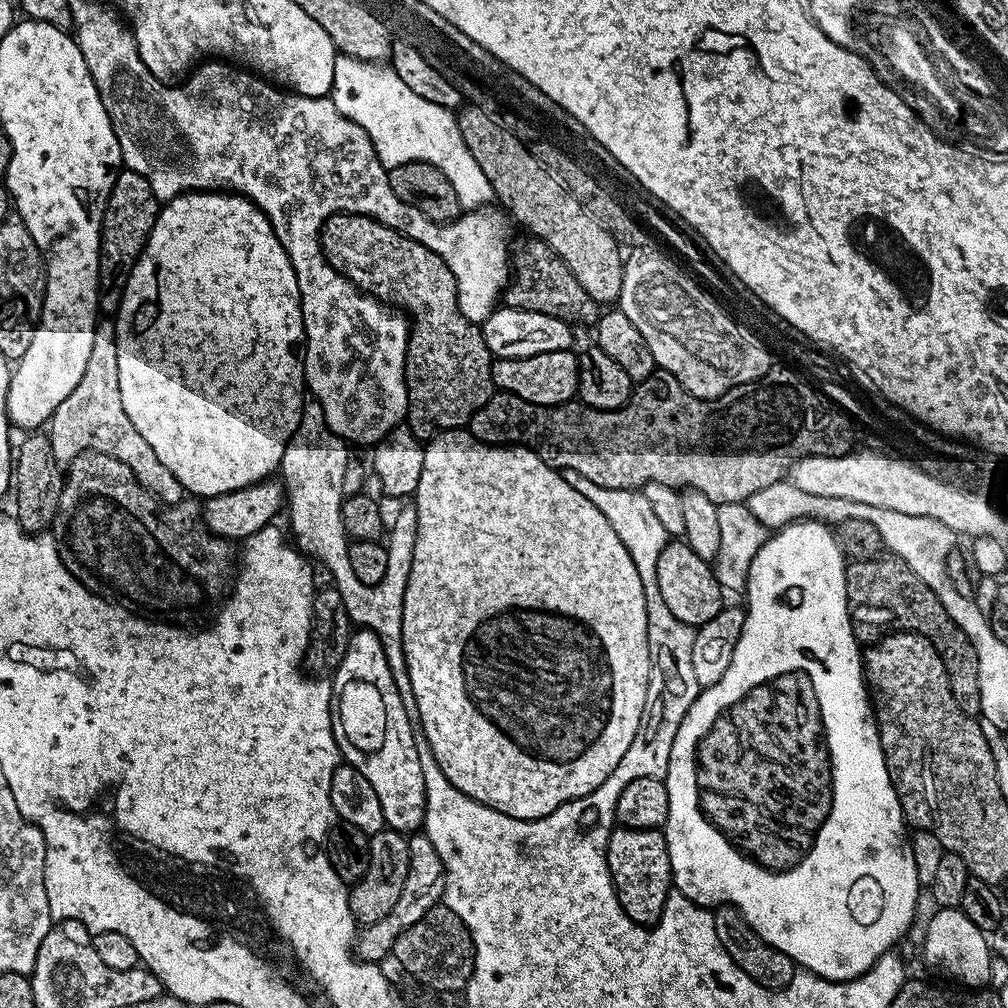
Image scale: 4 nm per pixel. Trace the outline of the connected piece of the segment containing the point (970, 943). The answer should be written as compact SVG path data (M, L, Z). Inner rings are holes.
M941 908L933 911L932 921L924 932L924 960L932 968L945 972L957 980L960 986L972 990L980 990L988 984L990 978L990 962L993 951L989 947L989 937L959 908Z

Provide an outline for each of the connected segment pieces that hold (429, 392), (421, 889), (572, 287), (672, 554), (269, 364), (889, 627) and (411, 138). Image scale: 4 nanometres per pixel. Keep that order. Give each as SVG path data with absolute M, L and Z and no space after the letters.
M338 212L326 218L320 227L320 246L326 262L335 268L342 264L340 248L352 248L356 256L362 255L364 248L373 248L376 272L368 268L364 276L359 276L349 271L348 281L381 304L399 310L410 321L404 363L408 391L406 426L422 442L433 439L437 433L456 430L452 428L463 429L492 396L494 357L486 346L481 325L468 320L458 306L456 279L450 266L422 242L414 242L414 238L403 236L380 220L353 212Z
M412 834L408 836L408 873L406 882L402 885L402 895L398 897L398 902L394 902L394 910L386 914L373 924L363 925L359 929L354 951L359 959L368 964L380 964L387 961L392 954L394 942L398 942L398 934L402 930L410 930L426 910L430 910L435 904L441 903L444 898L444 867L442 858L438 858L438 850L434 850L434 842L423 834Z
M528 238L528 241L525 244L515 245L514 251L510 256L511 272L510 279L502 293L502 304L506 308L521 308L527 312L537 312L538 314L546 314L547 316L559 316L560 319L566 320L569 322L577 322L576 320L581 320L582 323L588 324L588 326L595 325L596 321L600 318L601 309L598 307L596 300L590 298L590 294L586 294L586 290L582 288L581 283L578 282L578 278L574 278L574 274L570 274L570 270L559 260L556 253L552 251L552 247L549 244L544 243L542 240L537 240L535 238Z
M680 538L669 539L665 548L658 556L656 567L658 590L662 594L662 602L670 609L670 614L678 618L678 622L686 622L699 626L710 622L714 614L718 614L726 607L726 596L722 585L716 580L716 573L709 561L698 558L694 550Z
M227 191L219 192L185 192L182 196L176 196L167 201L161 207L160 213L156 215L154 226L148 235L146 246L130 274L130 282L126 282L126 294L120 303L119 312L115 313L114 323L116 326L116 345L118 346L118 390L122 390L122 410L126 410L126 415L130 422L134 422L134 430L146 438L146 446L154 449L154 454L182 482L184 491L196 498L207 498L218 494L230 494L234 490L242 490L251 484L257 484L260 480L267 480L279 469L282 462L282 454L288 445L288 438L294 431L294 421L299 417L300 409L306 400L306 385L304 383L304 319L302 318L302 306L300 305L300 295L298 294L298 278L294 274L294 266L282 246L282 242L274 234L272 223L264 217L264 213L252 203L246 196L239 194L229 194Z
M881 554L875 560L854 560L846 567L846 594L848 595L848 610L852 613L852 632L861 645L875 644L881 636L890 632L917 632L931 642L934 650L942 658L946 666L946 674L950 682L950 690L958 702L960 709L968 716L980 716L980 691L978 690L978 654L974 650L974 642L966 638L966 630L954 622L952 615L938 602L934 590L906 566L904 560L891 554Z
M337 55L330 99L343 116L366 130L385 168L391 170L411 160L421 160L438 166L450 178L461 209L480 210L493 203L490 181L482 174L478 162L474 162L474 154L470 154L458 130L453 109L434 106L434 102L426 102L426 98L414 94L391 66Z

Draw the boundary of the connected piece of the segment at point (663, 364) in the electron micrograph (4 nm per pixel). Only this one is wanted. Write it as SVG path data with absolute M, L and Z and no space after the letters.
M640 248L627 253L618 301L619 311L624 312L626 318L638 326L642 338L646 338L657 369L674 374L687 392L703 400L713 400L731 388L761 380L774 364L767 346L746 325L739 324L730 313L724 312L723 306L706 289L699 288L675 259L672 260L667 260L660 252L648 252L644 256Z

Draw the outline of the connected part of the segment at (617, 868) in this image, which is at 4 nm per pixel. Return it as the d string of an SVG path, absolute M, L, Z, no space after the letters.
M613 827L608 839L608 869L612 875L612 885L616 888L616 897L622 906L622 910L635 924L651 926L660 919L662 910L668 901L669 892L673 891L672 867L670 866L670 854L668 843L663 831L658 828L626 828Z

